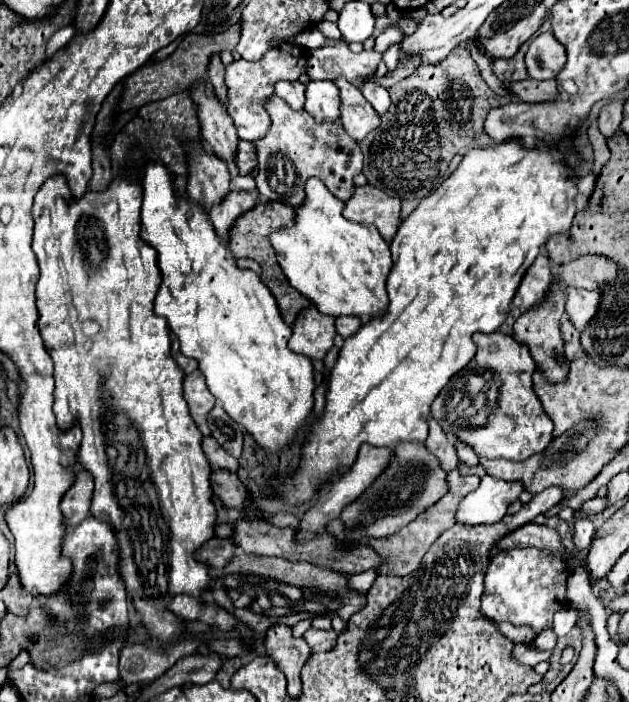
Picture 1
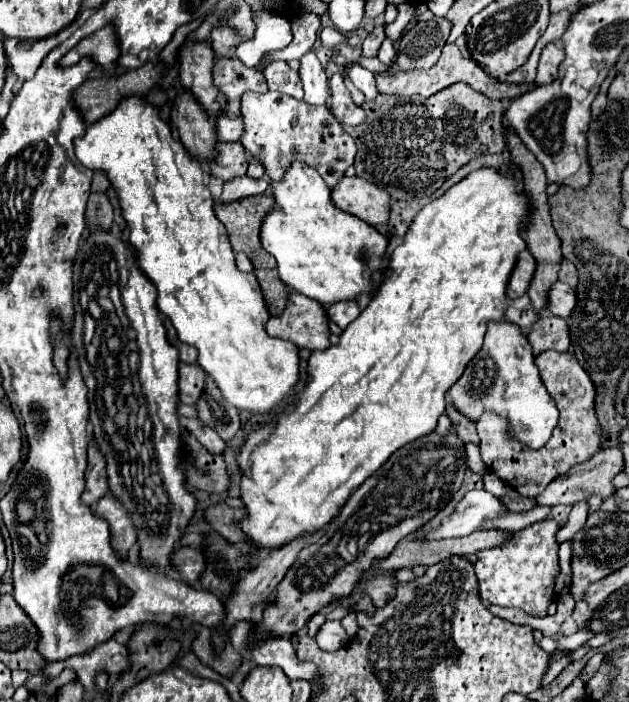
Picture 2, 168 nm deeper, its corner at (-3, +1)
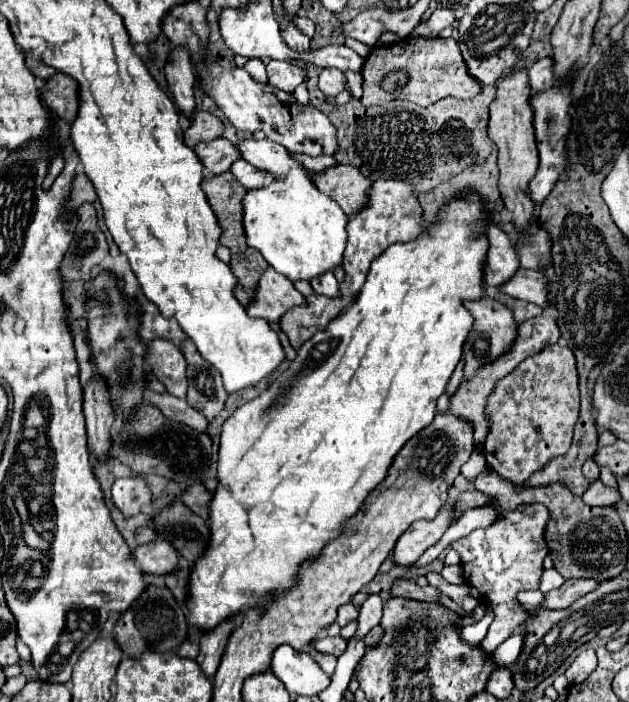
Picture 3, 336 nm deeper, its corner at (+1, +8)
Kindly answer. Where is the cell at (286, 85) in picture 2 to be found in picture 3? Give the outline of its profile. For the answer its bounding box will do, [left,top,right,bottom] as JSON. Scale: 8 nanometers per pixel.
[268,60,306,92]

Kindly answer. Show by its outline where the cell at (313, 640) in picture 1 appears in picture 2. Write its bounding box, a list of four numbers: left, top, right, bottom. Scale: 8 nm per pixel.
[314,621,348,651]

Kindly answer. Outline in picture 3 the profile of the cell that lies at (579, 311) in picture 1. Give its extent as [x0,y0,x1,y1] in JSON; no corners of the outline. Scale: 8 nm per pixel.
[498,268,550,308]

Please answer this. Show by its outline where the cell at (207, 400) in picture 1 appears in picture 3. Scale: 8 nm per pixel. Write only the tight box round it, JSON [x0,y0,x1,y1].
[146,338,186,398]

